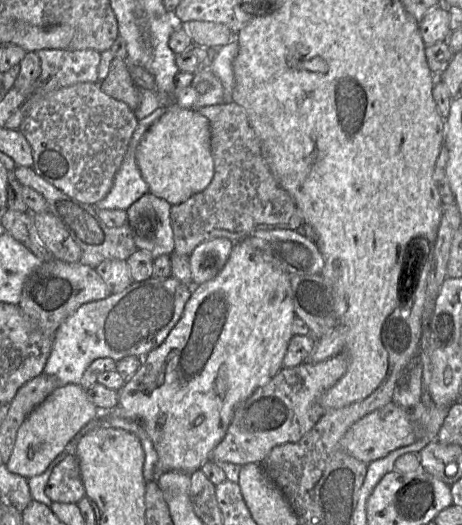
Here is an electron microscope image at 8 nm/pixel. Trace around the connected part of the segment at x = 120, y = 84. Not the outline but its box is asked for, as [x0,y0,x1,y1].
[98,58,140,111]

